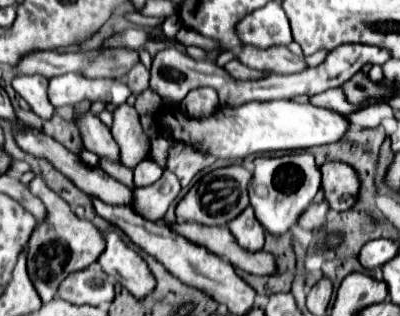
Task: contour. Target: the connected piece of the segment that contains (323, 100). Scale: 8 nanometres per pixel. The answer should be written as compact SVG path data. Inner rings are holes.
M341 88L325 90L325 92L321 92L321 94L311 96L311 104L323 106L323 108L331 108L331 110L337 110L337 112L341 112L341 114L345 114L345 116L357 110L357 104L349 104L349 100L345 100Z

